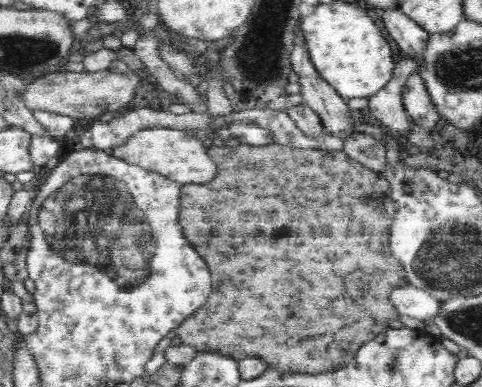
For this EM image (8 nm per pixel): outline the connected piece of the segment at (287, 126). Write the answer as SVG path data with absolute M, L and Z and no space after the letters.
M254 109L233 111L235 118L241 118L241 120L255 120L260 126L267 128L273 136L273 142L278 144L286 144L287 146L301 146L304 148L318 148L316 139L310 138L304 134L296 121L284 111L273 111L270 114L270 109Z

